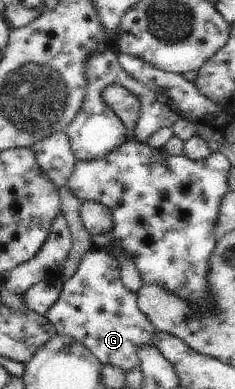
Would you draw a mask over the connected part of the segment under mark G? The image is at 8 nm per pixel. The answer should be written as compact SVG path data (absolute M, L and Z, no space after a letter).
M93 244L82 257L76 273L65 281L58 301L45 316L58 335L70 336L82 343L103 366L114 365L130 373L140 365L138 351L151 344L157 331L140 311L136 293L122 283L118 269L114 255Z

